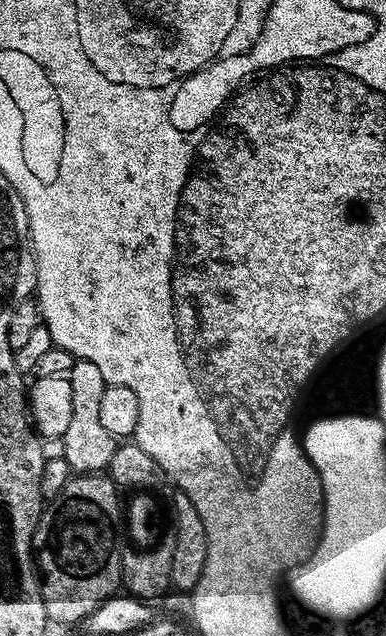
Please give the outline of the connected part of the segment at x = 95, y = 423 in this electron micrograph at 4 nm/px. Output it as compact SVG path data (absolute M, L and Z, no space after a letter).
M78 360L68 376L71 384L72 413L65 434L65 460L77 474L101 474L108 469L118 441L99 423L99 402L106 388L103 374L95 362Z

